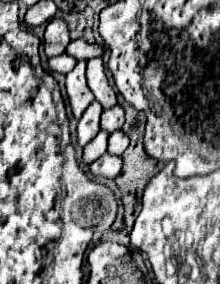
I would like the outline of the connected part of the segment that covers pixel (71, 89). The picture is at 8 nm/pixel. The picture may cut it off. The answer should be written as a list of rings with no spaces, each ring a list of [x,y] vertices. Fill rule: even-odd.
[[[79,60],[77,66],[65,76],[65,88],[67,88],[67,98],[69,98],[69,106],[73,112],[73,118],[79,120],[83,110],[95,100],[91,90],[87,88],[87,80],[85,80],[85,62]]]

